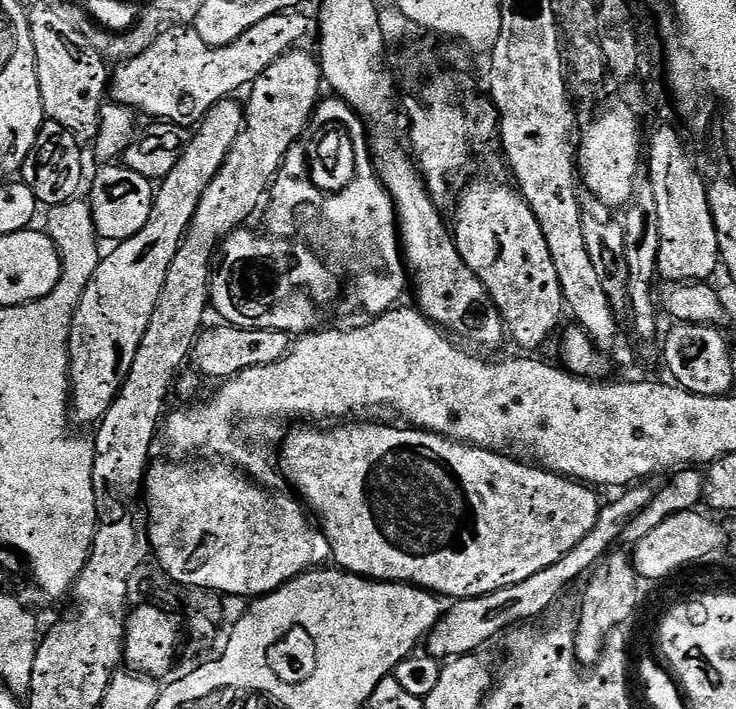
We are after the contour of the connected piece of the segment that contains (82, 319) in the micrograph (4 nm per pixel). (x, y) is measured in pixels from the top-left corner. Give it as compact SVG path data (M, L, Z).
M236 98L219 100L205 114L203 120L195 125L196 133L191 133L185 143L178 162L166 178L159 181L155 189L155 200L150 210L149 220L136 234L128 240L121 240L115 245L112 253L105 255L96 268L94 278L86 286L82 298L76 307L72 319L72 327L68 329L68 359L70 361L70 416L80 424L99 425L112 405L112 399L119 394L128 377L130 366L134 362L134 354L138 354L138 346L142 342L142 334L146 334L146 326L150 326L150 318L154 318L154 310L158 306L158 298L162 294L162 286L166 282L166 270L170 270L170 262L174 262L174 254L188 233L190 222L198 210L198 202L210 186L210 182L222 170L238 134L244 128L246 108Z

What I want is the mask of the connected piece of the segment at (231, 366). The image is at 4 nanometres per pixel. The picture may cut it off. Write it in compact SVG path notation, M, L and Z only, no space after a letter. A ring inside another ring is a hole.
M217 324L212 328L205 327L193 341L190 349L190 362L201 377L225 380L236 376L244 369L254 366L270 365L280 361L292 345L289 333L266 330L265 328L238 328L232 325Z

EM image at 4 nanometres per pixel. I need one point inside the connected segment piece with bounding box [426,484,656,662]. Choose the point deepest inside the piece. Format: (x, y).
(472, 622)

